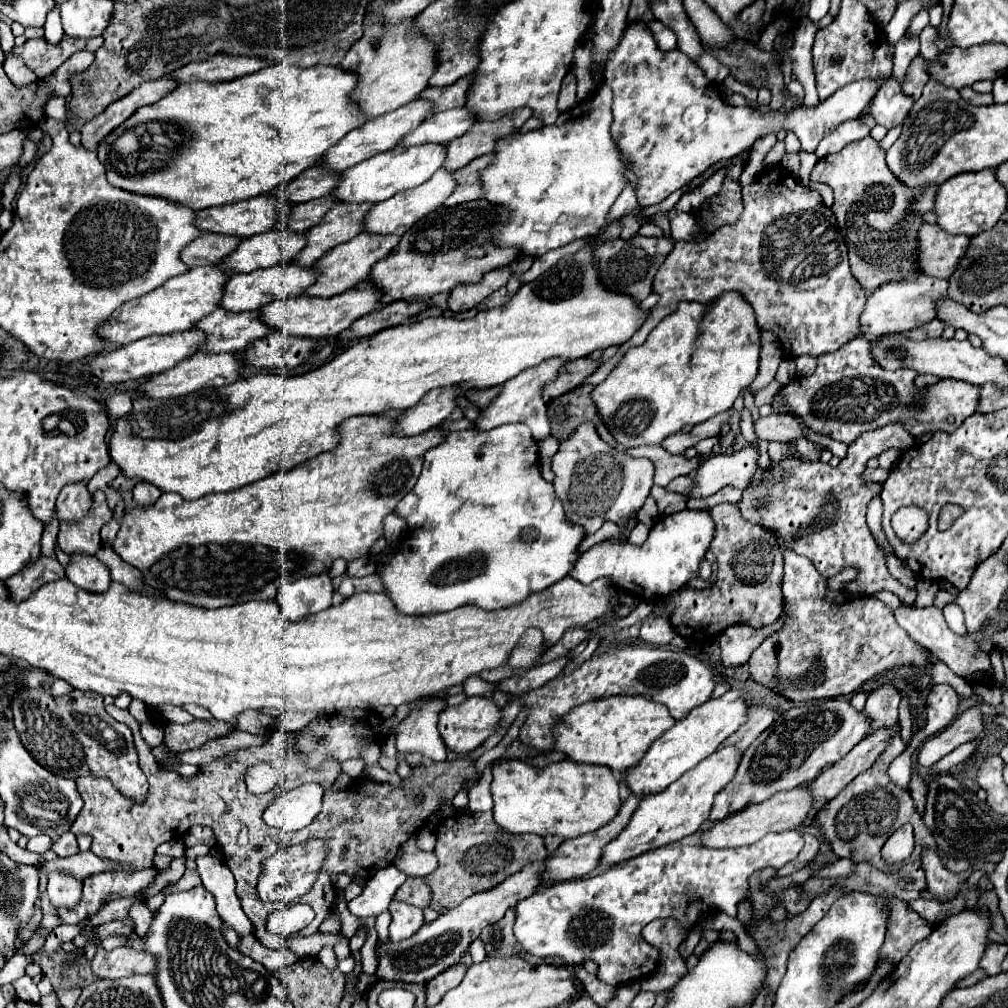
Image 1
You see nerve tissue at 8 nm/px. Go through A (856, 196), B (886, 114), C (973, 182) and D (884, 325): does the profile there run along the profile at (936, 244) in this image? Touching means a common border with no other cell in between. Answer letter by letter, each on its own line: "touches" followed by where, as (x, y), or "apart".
A: touches (919, 248)
B: apart
C: touches (951, 232)
D: touches (935, 276)

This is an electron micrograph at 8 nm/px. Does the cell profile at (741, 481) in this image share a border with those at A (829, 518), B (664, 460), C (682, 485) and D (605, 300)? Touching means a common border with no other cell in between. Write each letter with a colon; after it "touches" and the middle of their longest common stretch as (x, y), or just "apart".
A: touches (755, 479)
B: touches (699, 466)
C: touches (693, 485)
D: apart

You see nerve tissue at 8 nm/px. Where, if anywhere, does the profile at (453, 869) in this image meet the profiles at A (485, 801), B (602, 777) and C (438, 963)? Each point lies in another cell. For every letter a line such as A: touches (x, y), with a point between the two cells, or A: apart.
A: touches (479, 812)
B: touches (511, 832)
C: touches (493, 886)

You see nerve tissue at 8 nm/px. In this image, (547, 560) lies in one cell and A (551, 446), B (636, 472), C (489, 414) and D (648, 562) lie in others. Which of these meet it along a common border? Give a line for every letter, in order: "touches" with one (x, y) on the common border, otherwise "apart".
A: touches (538, 450)
B: touches (564, 510)
C: touches (510, 423)
D: touches (575, 565)

